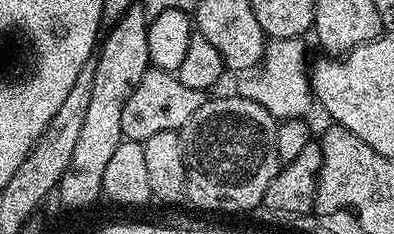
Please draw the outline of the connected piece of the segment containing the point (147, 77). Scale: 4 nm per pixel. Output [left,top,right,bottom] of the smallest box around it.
[121,68,206,144]

